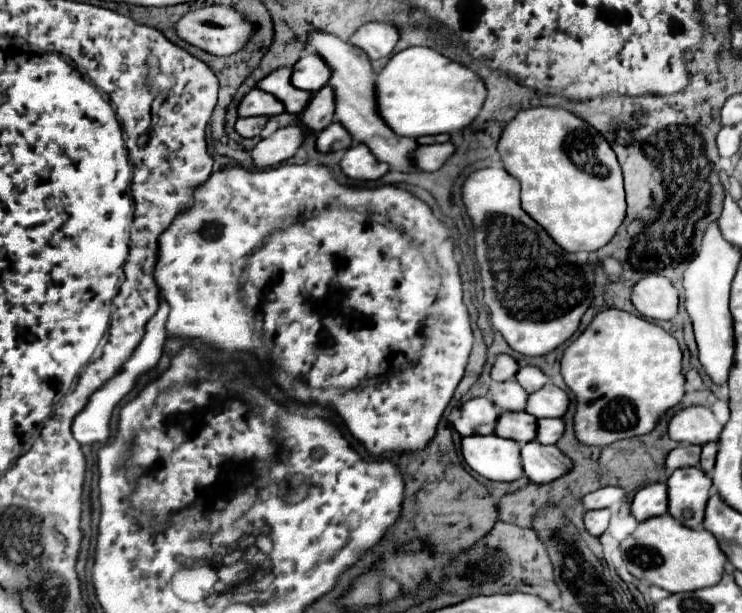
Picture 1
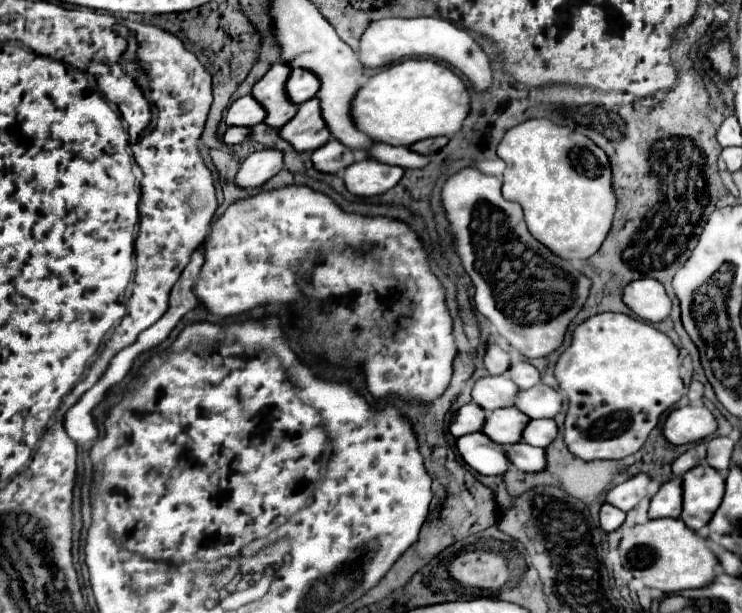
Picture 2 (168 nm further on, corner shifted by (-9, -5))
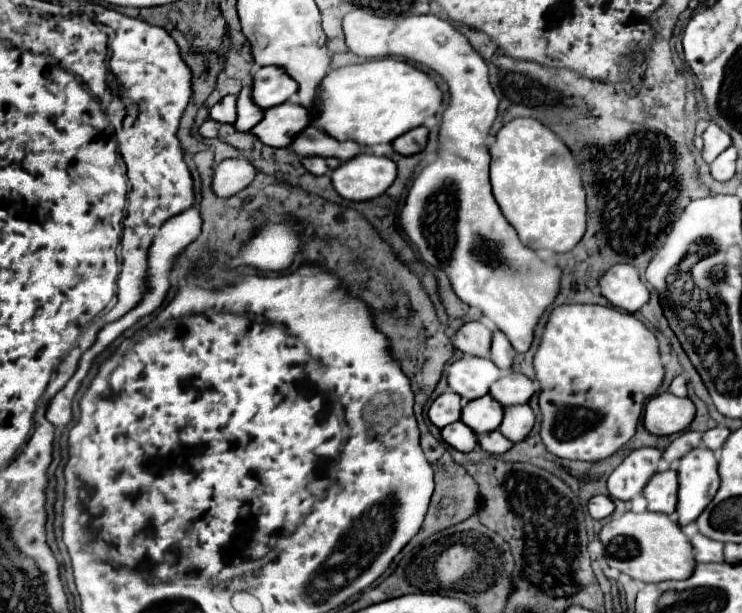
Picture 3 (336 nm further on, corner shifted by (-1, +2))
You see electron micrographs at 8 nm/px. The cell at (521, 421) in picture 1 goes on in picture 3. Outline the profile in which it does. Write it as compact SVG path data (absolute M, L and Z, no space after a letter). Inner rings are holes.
M492 396L476 398L476 402L468 402L462 408L462 422L468 424L478 436L498 430L502 418L504 406L500 406L500 402L496 402Z

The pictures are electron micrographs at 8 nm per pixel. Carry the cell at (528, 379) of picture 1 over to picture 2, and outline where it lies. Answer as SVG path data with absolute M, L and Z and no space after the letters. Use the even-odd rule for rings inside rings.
M518 361L512 363L508 369L508 377L520 387L520 389L528 389L532 385L536 385L540 381L540 373L536 371L534 365L530 365L528 361Z

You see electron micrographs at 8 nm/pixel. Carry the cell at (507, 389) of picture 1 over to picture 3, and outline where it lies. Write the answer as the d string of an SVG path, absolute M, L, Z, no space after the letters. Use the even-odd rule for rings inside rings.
M464 356L462 360L448 366L448 386L462 396L464 402L482 398L490 390L492 382L502 376L502 370L496 368L488 358Z

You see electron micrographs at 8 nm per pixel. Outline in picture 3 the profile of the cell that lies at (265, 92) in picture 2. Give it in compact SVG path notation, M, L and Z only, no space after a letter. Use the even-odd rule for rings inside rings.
M246 84L238 96L238 120L234 122L236 130L248 132L252 126L256 126L256 122L260 122L260 118L264 118L264 110L260 110L260 106L256 106L250 96L252 88L250 84Z

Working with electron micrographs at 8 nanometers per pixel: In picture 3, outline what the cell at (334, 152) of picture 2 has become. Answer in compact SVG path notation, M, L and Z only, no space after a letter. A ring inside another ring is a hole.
M320 156L302 158L302 164L304 164L304 168L306 168L308 172L312 172L312 174L316 174L316 176L322 176L322 174L326 174L326 172L330 170L326 158L320 158Z

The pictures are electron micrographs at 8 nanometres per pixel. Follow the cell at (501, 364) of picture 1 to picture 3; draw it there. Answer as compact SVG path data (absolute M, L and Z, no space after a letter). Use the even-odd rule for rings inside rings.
M468 322L460 328L452 342L460 352L484 358L492 344L492 332L482 322Z

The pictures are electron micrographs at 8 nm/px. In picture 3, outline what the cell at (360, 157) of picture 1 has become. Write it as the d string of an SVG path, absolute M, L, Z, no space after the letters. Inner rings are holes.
M358 154L332 172L336 192L346 200L372 200L384 194L396 178L396 164L386 156Z

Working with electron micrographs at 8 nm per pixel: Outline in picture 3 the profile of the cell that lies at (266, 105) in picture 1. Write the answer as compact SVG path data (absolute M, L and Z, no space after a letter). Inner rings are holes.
M224 96L216 106L210 108L210 118L216 122L226 122L226 124L236 122L236 98Z

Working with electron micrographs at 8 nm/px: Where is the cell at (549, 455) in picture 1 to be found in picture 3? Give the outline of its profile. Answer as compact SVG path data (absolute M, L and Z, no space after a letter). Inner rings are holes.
M494 430L492 434L486 434L486 436L480 436L478 438L478 444L486 450L486 452L490 452L490 454L504 454L504 452L508 452L514 444L508 440L508 438L504 438L504 434L500 434L498 430Z

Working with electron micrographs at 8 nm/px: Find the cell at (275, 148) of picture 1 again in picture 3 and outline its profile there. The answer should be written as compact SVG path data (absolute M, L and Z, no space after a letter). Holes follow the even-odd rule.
M228 158L216 166L212 188L216 196L228 198L244 190L244 186L248 186L248 182L252 182L254 176L256 176L256 170L252 170L252 166L244 162L244 158Z

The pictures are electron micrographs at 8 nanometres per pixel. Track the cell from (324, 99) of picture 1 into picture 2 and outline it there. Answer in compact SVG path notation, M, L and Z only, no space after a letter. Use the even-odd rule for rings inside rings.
M316 97L298 107L296 115L280 127L280 137L300 153L314 151L328 143L330 133L324 129L324 121L320 121L320 105L316 105Z

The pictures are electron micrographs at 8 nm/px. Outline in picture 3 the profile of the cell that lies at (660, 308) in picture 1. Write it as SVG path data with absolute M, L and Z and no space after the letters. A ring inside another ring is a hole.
M628 264L612 266L600 278L600 292L612 306L624 308L632 314L650 302L650 290L644 286L638 272Z

